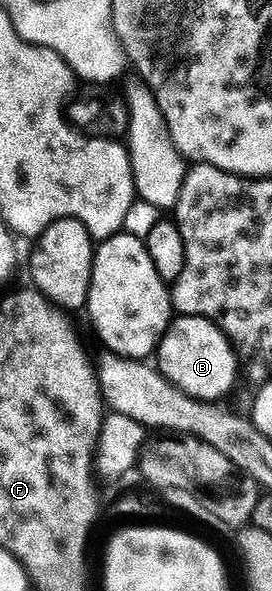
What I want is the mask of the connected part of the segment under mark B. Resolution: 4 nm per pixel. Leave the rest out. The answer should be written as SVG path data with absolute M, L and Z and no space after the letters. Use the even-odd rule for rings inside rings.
M179 315L168 325L159 341L157 368L171 381L199 401L218 402L235 385L237 354L215 323L198 315Z

